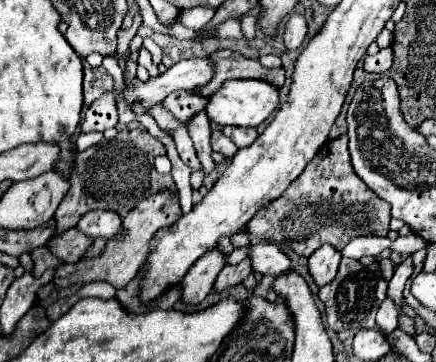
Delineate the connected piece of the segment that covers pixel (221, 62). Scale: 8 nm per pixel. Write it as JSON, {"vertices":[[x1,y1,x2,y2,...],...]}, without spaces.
{"vertices":[[220,50,216,54,210,56,216,64,216,74,210,80,210,84,206,84,204,88,196,90,202,96,210,96,210,92,214,92,214,88,220,88,224,80,230,78,252,78,252,80,264,80,276,88,282,88,282,80,284,80,284,68,264,68,258,60,250,60,240,56,234,50]]}

